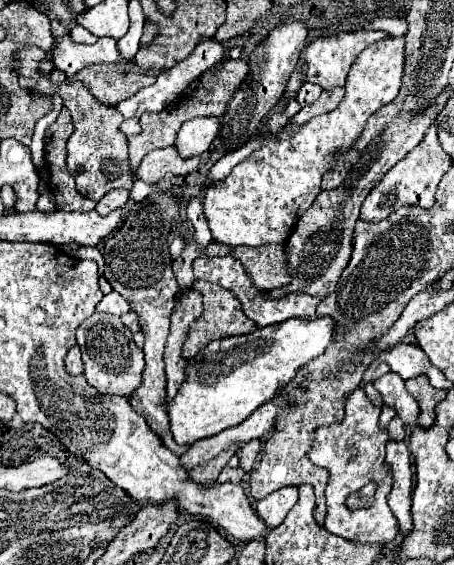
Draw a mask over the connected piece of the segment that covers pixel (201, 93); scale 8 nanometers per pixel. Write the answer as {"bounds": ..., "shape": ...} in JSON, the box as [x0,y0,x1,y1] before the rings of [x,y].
{"bounds":[130,59,248,171],"shape":[[[228,59],[226,63],[208,69],[204,75],[200,75],[200,79],[192,81],[190,87],[178,99],[174,99],[164,111],[160,111],[160,113],[144,113],[140,117],[142,133],[130,137],[130,167],[132,167],[132,171],[140,165],[142,157],[146,153],[150,153],[152,149],[162,149],[162,147],[174,145],[176,131],[188,119],[194,119],[194,117],[220,117],[220,115],[224,115],[224,111],[228,107],[228,99],[232,99],[232,93],[246,79],[246,75],[248,75],[246,61]]]}

